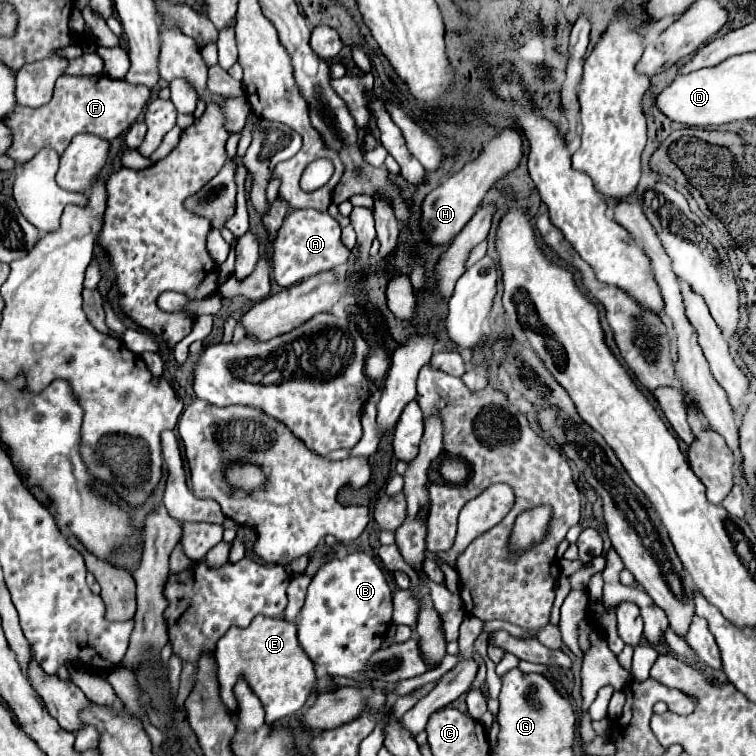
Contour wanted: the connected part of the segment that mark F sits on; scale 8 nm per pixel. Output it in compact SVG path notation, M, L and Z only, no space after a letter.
M61 75L55 83L53 99L37 109L19 107L17 113L5 117L7 125L15 133L15 141L7 151L9 157L25 163L33 159L43 147L51 147L59 155L69 147L71 139L79 133L95 133L103 139L115 139L137 121L139 113L147 105L151 91L143 85L131 85L127 81L97 77L67 77Z

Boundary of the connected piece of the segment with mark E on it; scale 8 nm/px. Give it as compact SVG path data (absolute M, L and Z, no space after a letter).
M257 615L249 627L239 629L231 627L217 643L215 649L217 659L217 677L219 677L219 691L223 703L233 713L237 709L237 701L233 695L233 685L237 683L239 675L245 675L253 693L261 699L267 723L273 723L281 717L287 717L299 711L309 693L315 689L317 675L315 665L303 653L297 641L297 625L283 617L265 617Z

